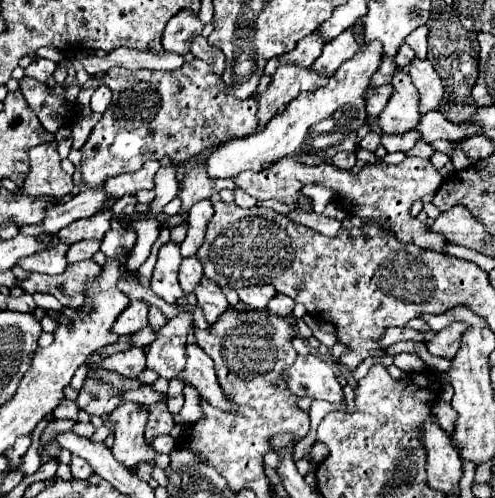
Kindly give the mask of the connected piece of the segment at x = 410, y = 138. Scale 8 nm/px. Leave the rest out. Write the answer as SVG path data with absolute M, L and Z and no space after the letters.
M417 130L405 132L403 136L387 136L383 134L381 144L387 148L387 152L409 152L417 140L421 140L421 134L417 134Z

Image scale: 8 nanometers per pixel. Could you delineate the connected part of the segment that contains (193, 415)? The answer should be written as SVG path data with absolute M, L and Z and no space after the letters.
M187 384L185 390L183 390L183 396L185 396L185 404L181 408L179 414L175 414L175 424L193 424L199 416L203 416L201 408L199 408L199 394L197 394L197 388Z

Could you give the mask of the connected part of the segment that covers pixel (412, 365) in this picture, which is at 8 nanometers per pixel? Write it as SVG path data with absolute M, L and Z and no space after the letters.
M395 354L393 356L393 364L397 368L401 368L403 372L411 372L411 370L423 370L425 362L417 356L417 354Z

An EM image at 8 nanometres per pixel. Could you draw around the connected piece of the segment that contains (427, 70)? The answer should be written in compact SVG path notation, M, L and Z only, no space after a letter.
M415 58L415 60L409 64L409 76L411 76L411 80L413 80L413 84L417 86L419 96L421 96L419 112L425 114L425 112L429 112L429 110L437 110L437 108L443 104L445 90L443 90L443 84L441 84L439 74L437 74L435 68L431 66L431 62L429 62L429 60L419 60L419 58Z

